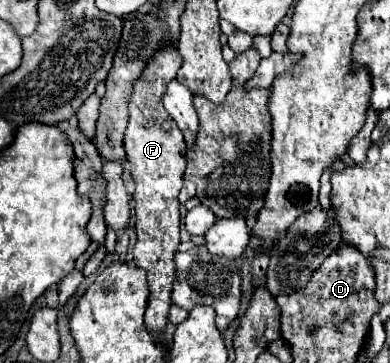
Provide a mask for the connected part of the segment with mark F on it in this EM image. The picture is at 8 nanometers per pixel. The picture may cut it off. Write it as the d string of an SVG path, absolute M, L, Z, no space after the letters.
M166 42L156 54L150 58L142 74L134 80L134 90L128 100L128 126L124 132L124 150L126 160L130 164L130 174L136 182L134 190L134 212L136 212L136 246L134 246L134 262L138 268L148 272L150 298L146 308L146 328L156 336L156 340L166 342L164 328L168 324L168 308L172 306L172 282L174 282L174 254L180 244L180 204L178 192L182 188L182 176L186 168L184 158L184 138L174 120L162 106L162 94L170 80L176 78L176 72L182 64L182 56L176 46Z

